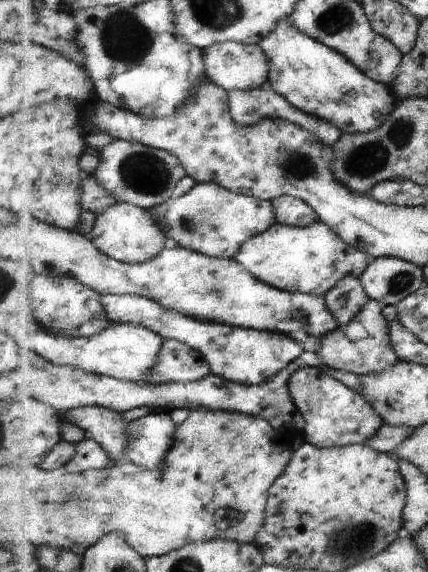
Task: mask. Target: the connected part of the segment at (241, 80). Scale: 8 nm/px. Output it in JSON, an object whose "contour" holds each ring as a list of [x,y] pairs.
{"contour":[[[240,42],[216,43],[205,49],[206,71],[210,80],[228,91],[252,91],[269,85],[272,71],[269,55],[261,44]]]}

